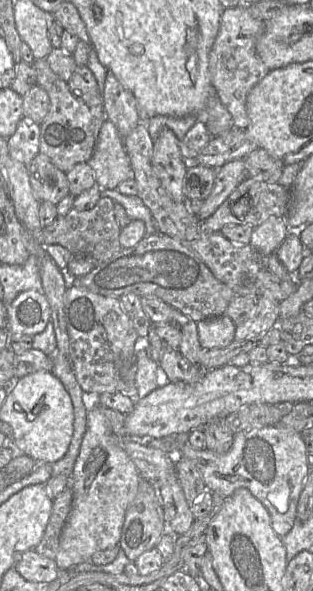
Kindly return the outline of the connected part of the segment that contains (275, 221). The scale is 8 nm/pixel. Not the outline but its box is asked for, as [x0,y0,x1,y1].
[249,217,288,258]

